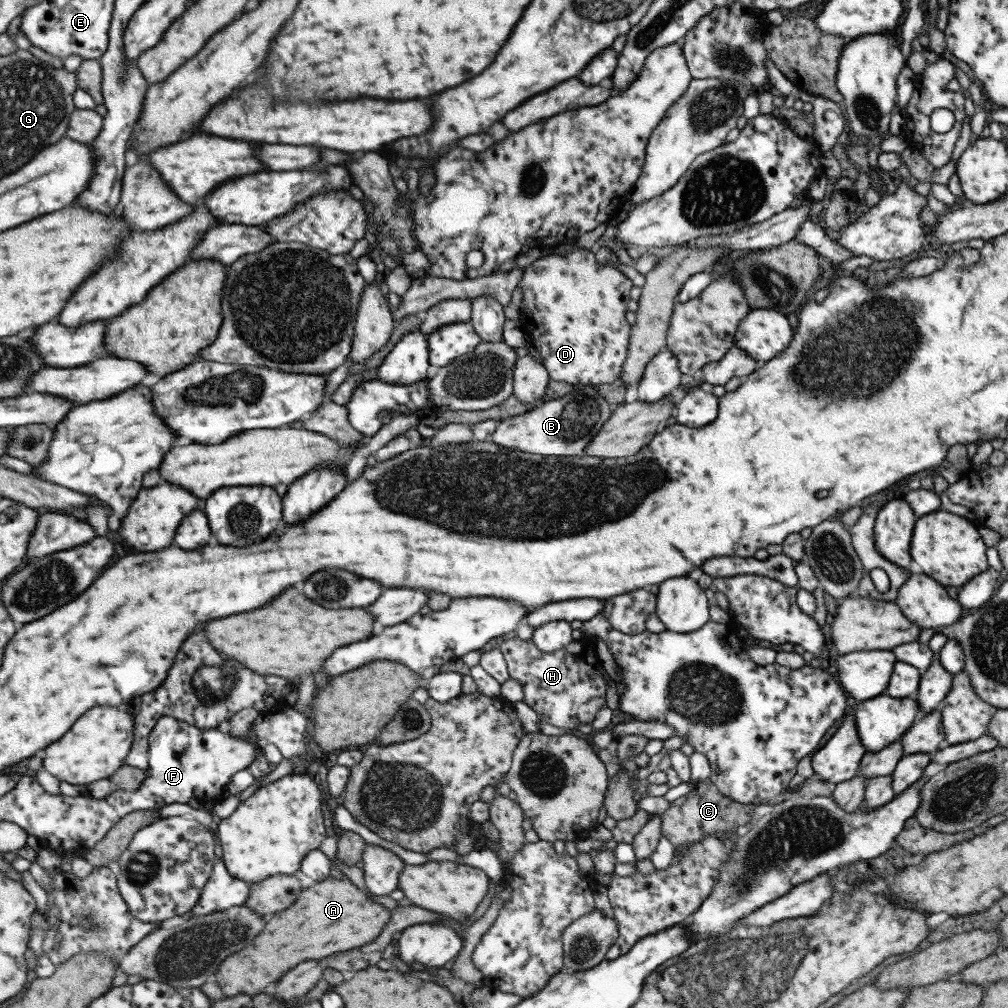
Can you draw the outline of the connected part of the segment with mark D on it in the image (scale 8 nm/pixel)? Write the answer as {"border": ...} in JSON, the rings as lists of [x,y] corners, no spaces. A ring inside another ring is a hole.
{"border":[[[578,249],[568,256],[538,258],[524,268],[518,287],[521,288],[520,328],[529,344],[540,351],[541,363],[551,380],[596,386],[619,382],[628,354],[631,331],[625,315],[633,287],[630,278],[611,264],[600,265],[590,250]]]}

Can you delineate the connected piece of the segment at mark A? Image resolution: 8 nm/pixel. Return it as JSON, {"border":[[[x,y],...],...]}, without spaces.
{"border":[[[330,876],[324,881],[316,882],[310,888],[302,889],[296,900],[288,908],[270,914],[264,928],[249,945],[226,957],[220,963],[215,974],[216,984],[220,986],[226,997],[240,993],[248,994],[248,996],[260,994],[266,985],[279,980],[291,968],[301,962],[319,961],[331,954],[352,950],[352,948],[371,943],[385,928],[391,917],[391,910],[369,898],[368,895],[354,886],[347,877],[336,879]]]}

